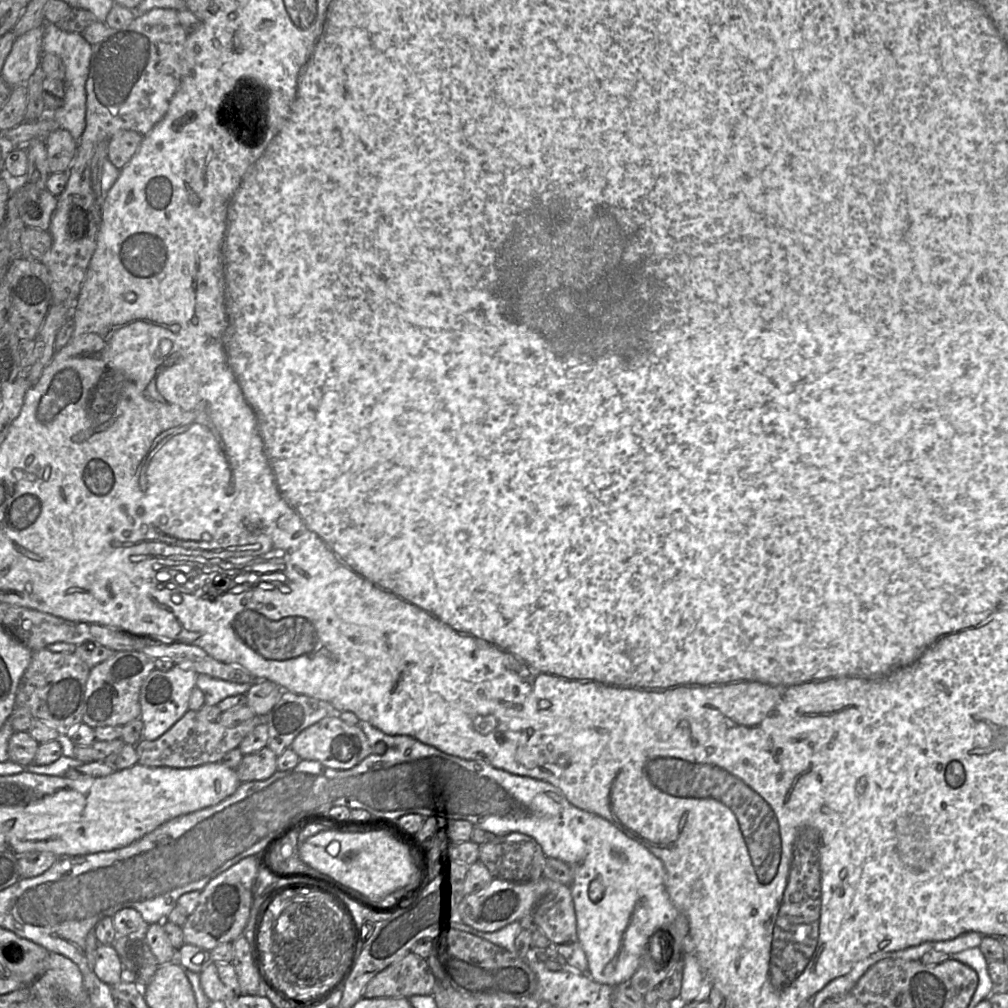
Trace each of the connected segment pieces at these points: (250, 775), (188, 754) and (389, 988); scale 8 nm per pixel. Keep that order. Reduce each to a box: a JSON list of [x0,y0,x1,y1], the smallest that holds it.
[[235,746,277,783],[136,710,265,768],[364,952,436,998]]

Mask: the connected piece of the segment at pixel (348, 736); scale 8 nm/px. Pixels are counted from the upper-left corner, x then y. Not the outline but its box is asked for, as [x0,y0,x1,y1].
[290,714,371,770]

